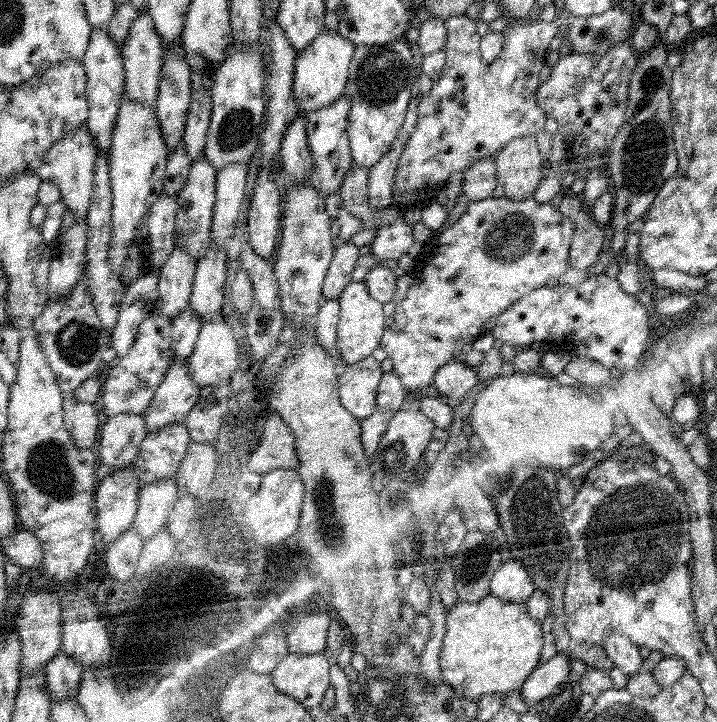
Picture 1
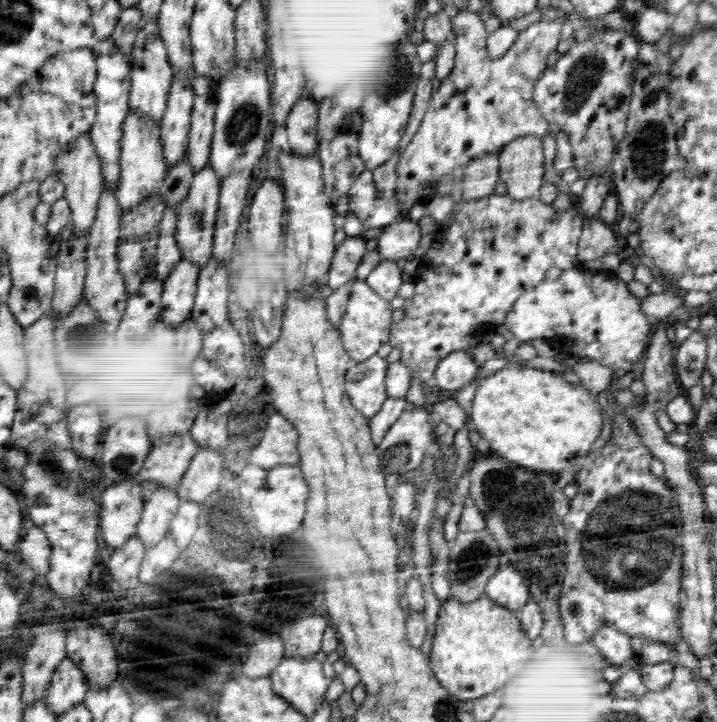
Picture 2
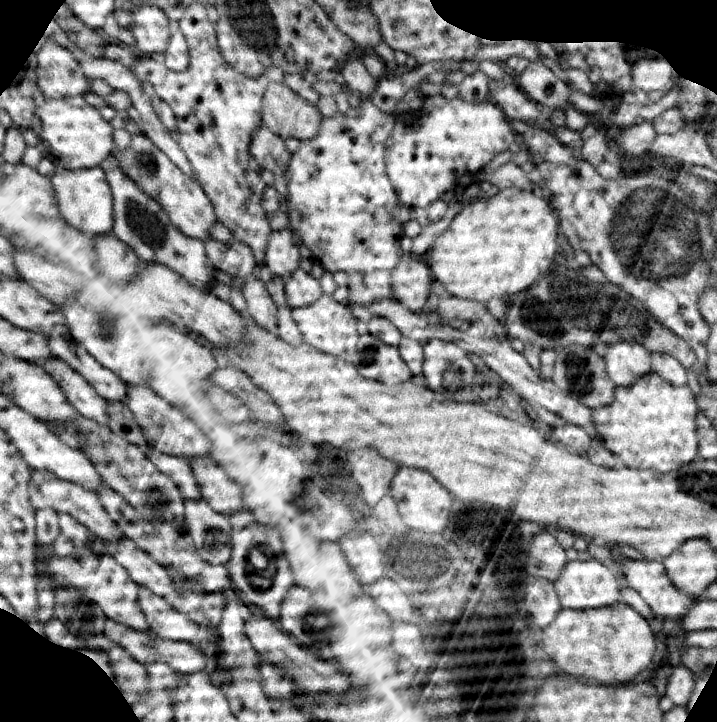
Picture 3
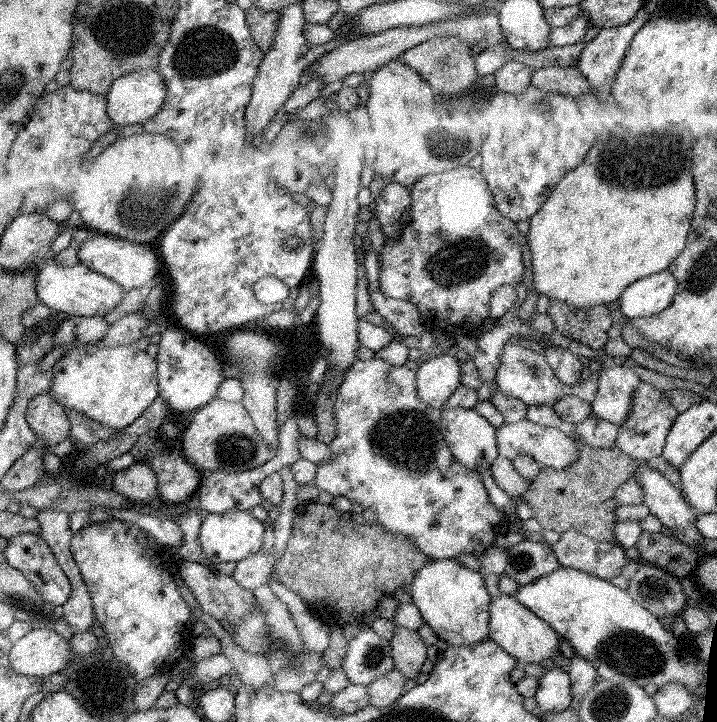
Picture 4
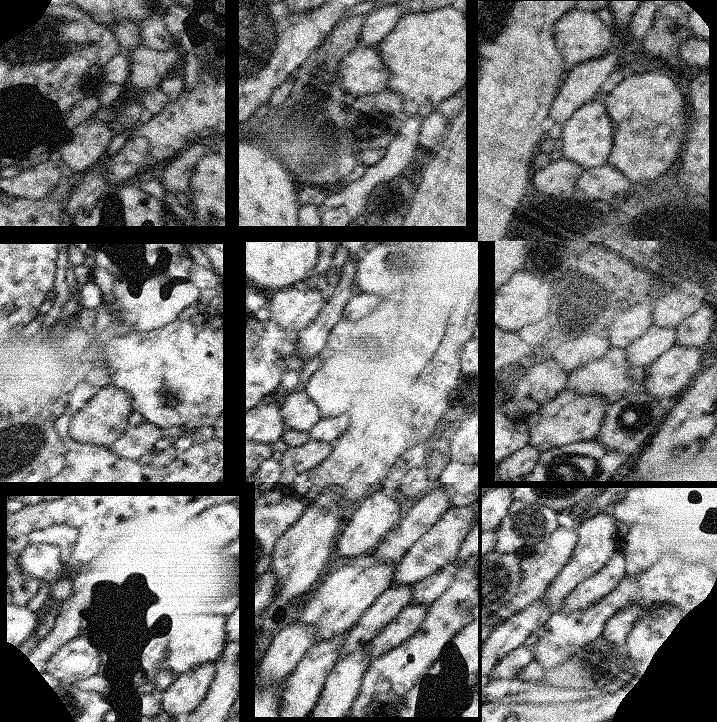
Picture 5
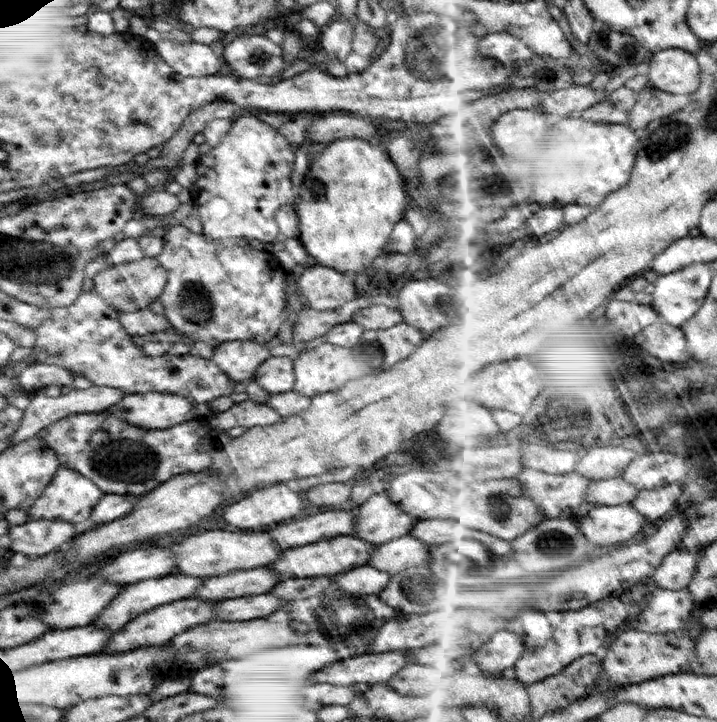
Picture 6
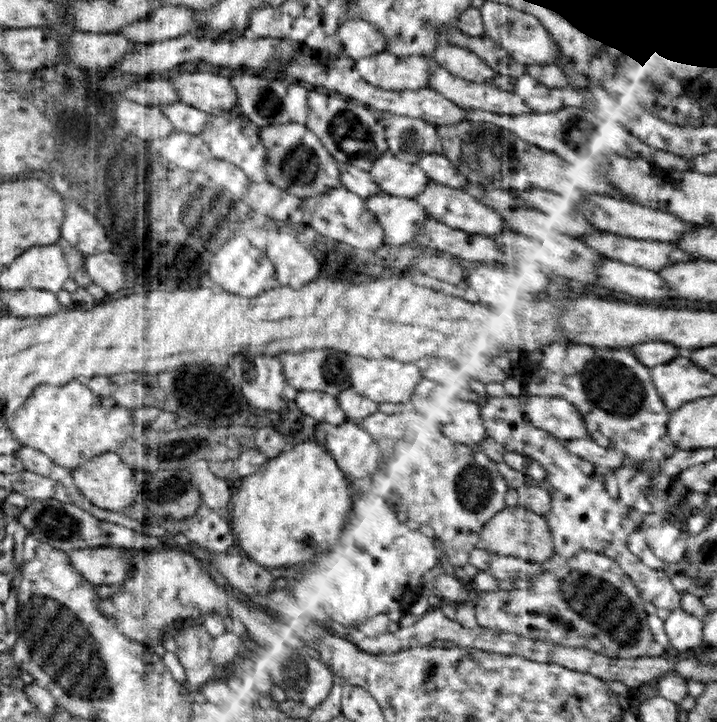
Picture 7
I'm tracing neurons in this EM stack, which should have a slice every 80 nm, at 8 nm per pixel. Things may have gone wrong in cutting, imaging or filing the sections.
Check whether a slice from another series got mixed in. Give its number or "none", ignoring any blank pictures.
4

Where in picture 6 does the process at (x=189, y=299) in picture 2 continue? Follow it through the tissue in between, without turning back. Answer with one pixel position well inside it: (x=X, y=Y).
(x=393, y=556)

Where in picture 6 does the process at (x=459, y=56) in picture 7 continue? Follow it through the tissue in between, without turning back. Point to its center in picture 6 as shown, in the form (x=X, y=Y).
(x=417, y=678)

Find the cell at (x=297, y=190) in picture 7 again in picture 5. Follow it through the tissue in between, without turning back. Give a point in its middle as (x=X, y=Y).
(x=567, y=416)

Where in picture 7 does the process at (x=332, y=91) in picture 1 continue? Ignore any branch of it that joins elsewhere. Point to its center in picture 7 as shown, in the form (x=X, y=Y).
(x=679, y=382)

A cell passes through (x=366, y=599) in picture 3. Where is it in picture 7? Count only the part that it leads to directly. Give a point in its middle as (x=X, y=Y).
(x=183, y=118)

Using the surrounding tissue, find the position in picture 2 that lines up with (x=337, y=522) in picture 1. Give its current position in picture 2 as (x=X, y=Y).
(x=342, y=517)

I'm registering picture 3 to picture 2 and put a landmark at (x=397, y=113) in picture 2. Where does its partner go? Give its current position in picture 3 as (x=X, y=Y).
(x=172, y=181)

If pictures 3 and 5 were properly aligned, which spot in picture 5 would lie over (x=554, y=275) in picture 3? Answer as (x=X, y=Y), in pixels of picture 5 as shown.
(x=275, y=141)

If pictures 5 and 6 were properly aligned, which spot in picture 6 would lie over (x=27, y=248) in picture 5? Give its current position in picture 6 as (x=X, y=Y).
(x=157, y=99)

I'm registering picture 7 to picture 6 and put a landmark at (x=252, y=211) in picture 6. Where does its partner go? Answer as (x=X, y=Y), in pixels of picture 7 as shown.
(x=379, y=543)

